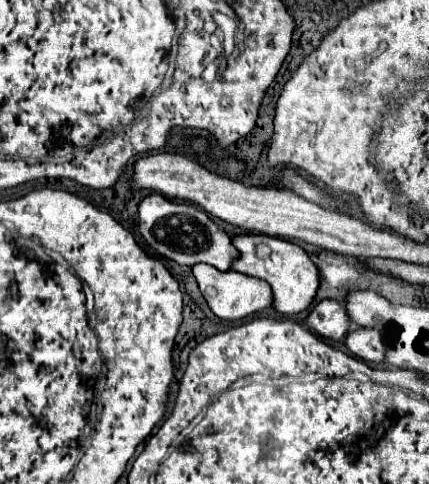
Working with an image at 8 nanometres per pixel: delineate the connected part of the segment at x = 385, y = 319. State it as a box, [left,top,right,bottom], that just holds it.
[342,291,392,329]

